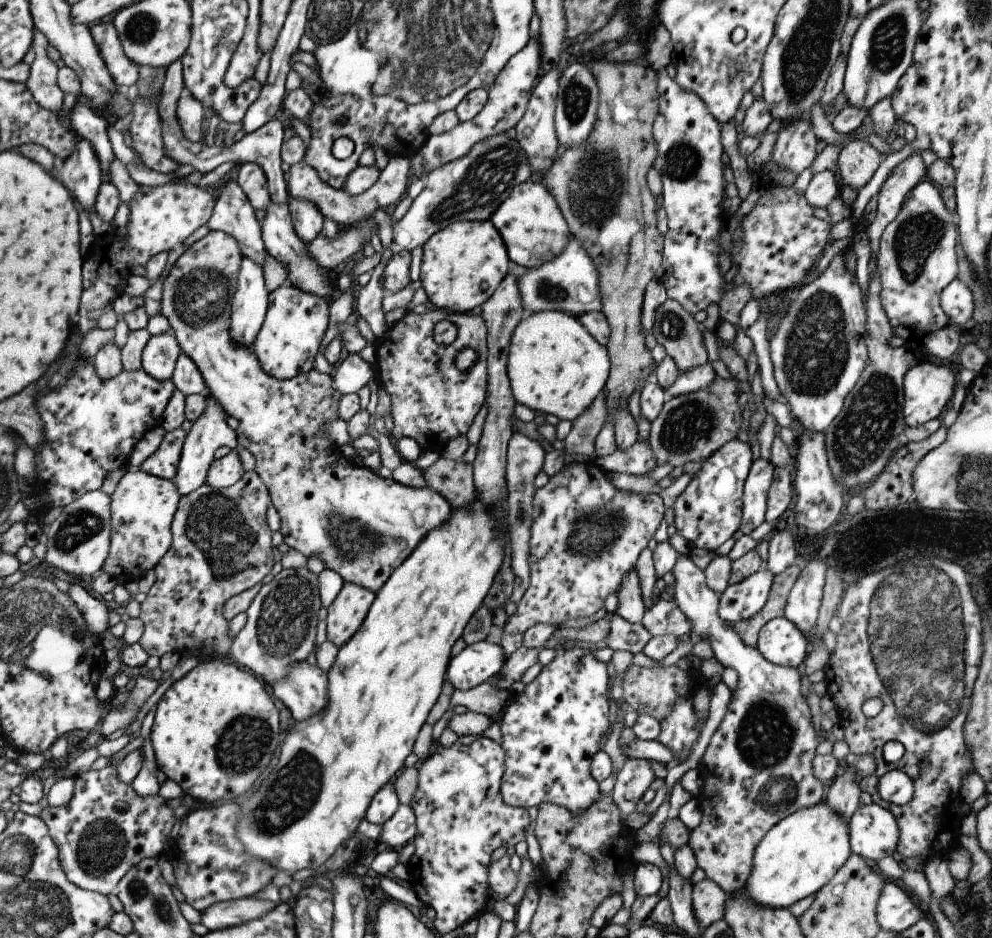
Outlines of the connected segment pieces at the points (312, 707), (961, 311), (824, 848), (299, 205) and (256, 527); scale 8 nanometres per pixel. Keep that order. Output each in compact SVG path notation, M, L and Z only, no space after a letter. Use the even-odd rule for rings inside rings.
M306 661L293 665L288 677L272 688L274 695L290 710L296 722L325 712L329 703L327 672Z
M956 278L950 282L940 296L940 306L954 325L959 326L972 318L973 294L961 280Z
M826 801L794 811L762 837L744 892L751 901L788 909L826 886L852 854L849 824Z
M290 197L289 213L297 235L305 242L312 242L323 229L325 217L310 201Z
M246 471L238 482L225 489L212 488L208 483L185 494L171 522L173 536L170 550L153 568L156 581L141 604L139 617L143 622L143 635L139 643L149 656L164 656L167 652L187 652L209 649L209 657L230 660L233 636L229 632L229 620L222 615L224 602L244 590L250 590L272 572L277 556L272 546L272 533L266 522L266 510L270 506L266 485L256 471Z

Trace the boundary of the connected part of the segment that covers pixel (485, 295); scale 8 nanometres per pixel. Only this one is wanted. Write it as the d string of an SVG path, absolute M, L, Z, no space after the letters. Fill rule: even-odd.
M458 221L435 232L423 244L419 279L430 307L450 313L472 313L474 308L482 306L494 294L502 279L513 269L504 239L492 221Z

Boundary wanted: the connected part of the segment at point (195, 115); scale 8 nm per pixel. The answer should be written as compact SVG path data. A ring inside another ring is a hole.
M186 88L177 102L177 119L184 136L192 142L200 141L202 138L202 119L204 110L202 103L196 100Z

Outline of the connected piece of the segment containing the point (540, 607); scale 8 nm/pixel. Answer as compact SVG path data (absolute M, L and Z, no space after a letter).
M571 462L549 482L535 490L533 519L529 542L530 585L522 596L517 610L509 616L502 632L500 646L507 658L522 646L523 634L536 623L558 628L568 620L587 618L604 606L604 600L617 592L622 576L636 566L638 555L648 546L664 518L662 496L657 490L645 493L622 494L610 483L609 472L594 463Z

